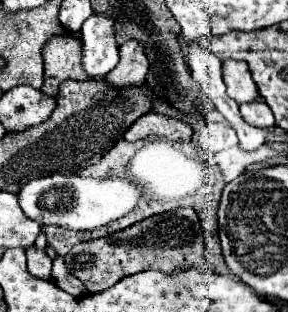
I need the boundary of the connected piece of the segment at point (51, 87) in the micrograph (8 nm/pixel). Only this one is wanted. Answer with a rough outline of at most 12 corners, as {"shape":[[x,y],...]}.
{"shape":[[59,35],[43,47],[45,83],[57,97],[59,83],[85,81],[81,41]]}

